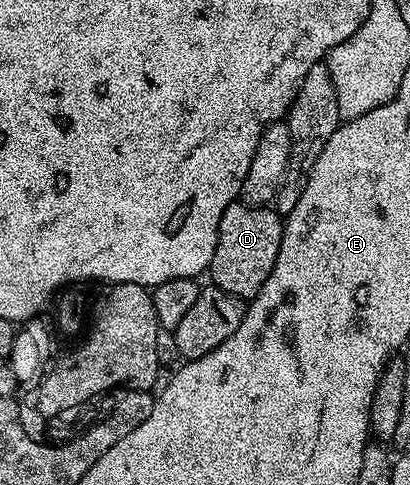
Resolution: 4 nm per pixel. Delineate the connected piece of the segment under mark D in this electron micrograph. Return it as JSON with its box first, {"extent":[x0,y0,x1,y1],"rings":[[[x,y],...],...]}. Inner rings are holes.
{"extent":[208,200,283,298],"rings":[[[241,200],[230,205],[224,216],[220,216],[216,252],[212,252],[208,271],[209,281],[237,298],[255,298],[276,264],[283,225],[278,211],[270,206],[249,206]]]}

